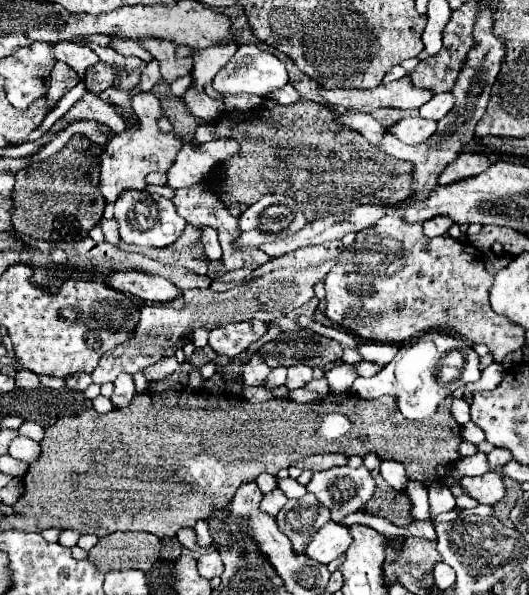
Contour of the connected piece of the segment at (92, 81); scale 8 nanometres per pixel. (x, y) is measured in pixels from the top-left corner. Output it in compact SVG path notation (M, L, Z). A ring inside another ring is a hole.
M97 62L95 66L87 68L87 72L85 72L85 84L87 84L89 90L101 92L101 90L113 86L113 76L115 76L115 72L109 66L105 66L103 62Z

